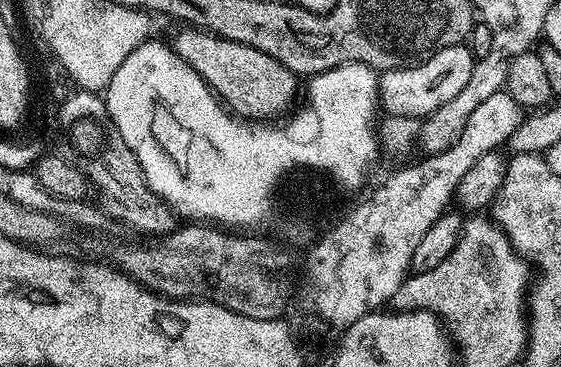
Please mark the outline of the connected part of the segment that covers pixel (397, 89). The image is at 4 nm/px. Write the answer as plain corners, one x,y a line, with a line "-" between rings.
462,44
443,48
415,66
384,71
379,78
379,102
384,113
420,120
428,118
467,85
474,61
473,51

